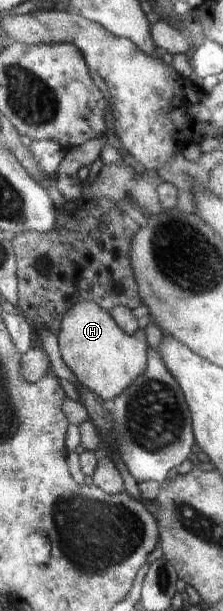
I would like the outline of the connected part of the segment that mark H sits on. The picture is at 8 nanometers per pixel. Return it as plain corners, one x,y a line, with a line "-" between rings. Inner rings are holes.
80,300
72,305
67,311
67,315
63,317
62,327
57,333
57,340
60,355
68,369
75,375
78,383
86,386
102,400
112,399
114,401
115,397
127,391
127,387
138,376
142,376
147,371
147,351
149,346
146,343
144,330
138,329
136,333
128,335
118,327
110,313
102,309
96,302

